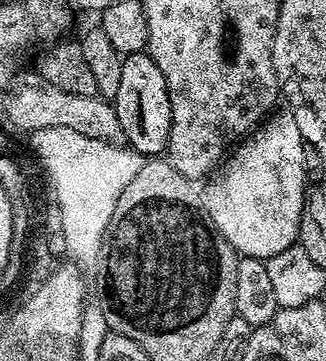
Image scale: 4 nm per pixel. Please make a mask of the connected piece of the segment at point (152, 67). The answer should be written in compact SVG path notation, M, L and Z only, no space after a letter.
M146 51L123 57L121 83L113 105L130 151L137 152L144 158L155 158L166 153L171 133L169 90L165 86L165 74L161 74L157 62L153 62Z

